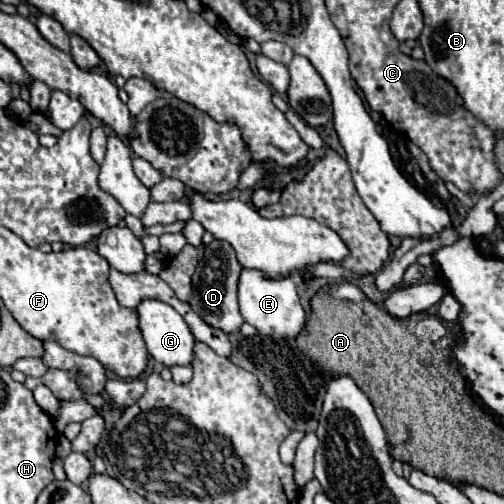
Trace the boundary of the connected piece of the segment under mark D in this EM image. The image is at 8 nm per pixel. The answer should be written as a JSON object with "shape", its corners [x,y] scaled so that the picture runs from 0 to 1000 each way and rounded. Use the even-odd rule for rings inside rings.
{"shape":[[[423,476],[407,488],[403,516],[395,520],[387,544],[383,544],[383,587],[375,595],[375,607],[411,639],[423,643],[423,651],[438,651],[438,659],[458,663],[470,659],[482,643],[482,627],[474,619],[470,603],[470,556],[478,544],[478,524],[466,508],[466,496],[454,480]]]}

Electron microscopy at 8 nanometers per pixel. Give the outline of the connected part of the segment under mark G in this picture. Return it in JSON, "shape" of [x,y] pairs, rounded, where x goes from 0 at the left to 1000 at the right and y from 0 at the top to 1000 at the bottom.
{"shape":[[[280,595],[280,603],[268,611],[272,631],[276,631],[276,651],[284,663],[284,675],[292,683],[292,698],[319,722],[327,726],[347,726],[347,722],[379,722],[383,714],[383,683],[387,671],[379,655],[371,651],[367,635],[327,599],[319,595]]]}

